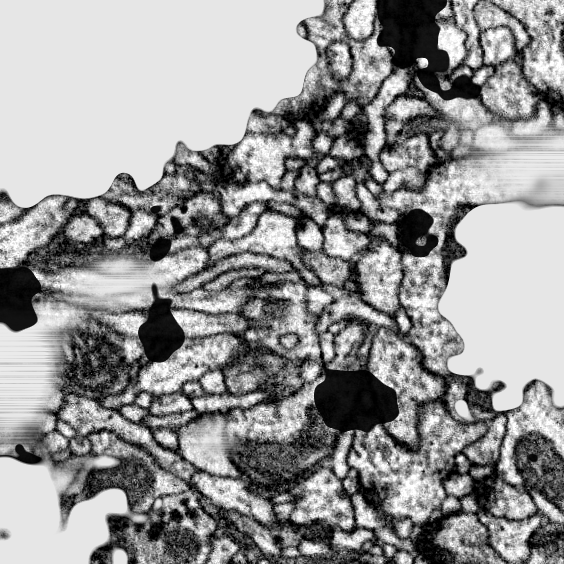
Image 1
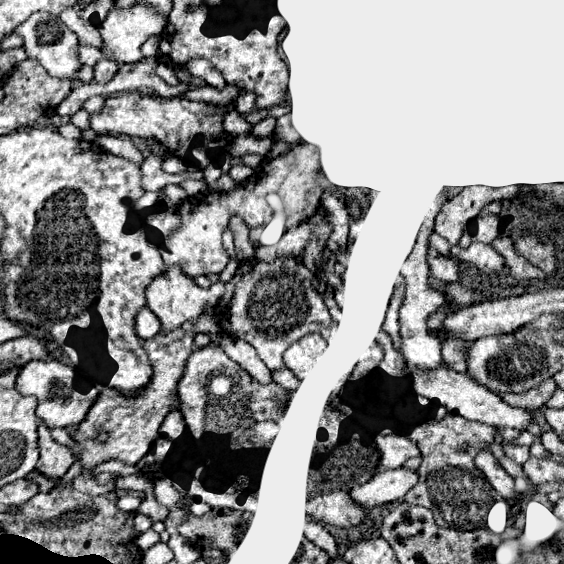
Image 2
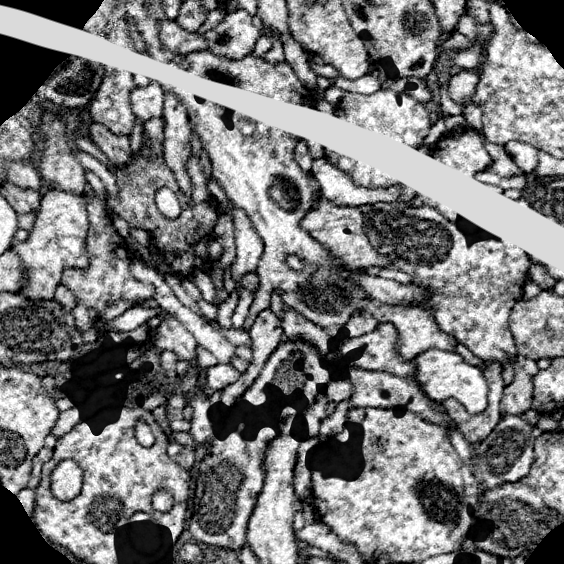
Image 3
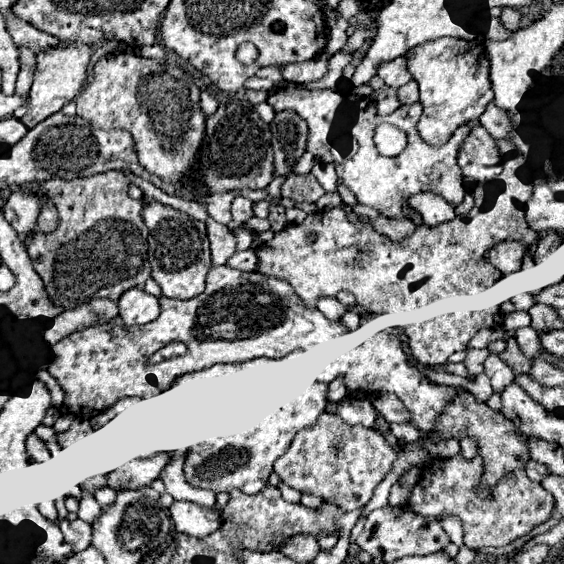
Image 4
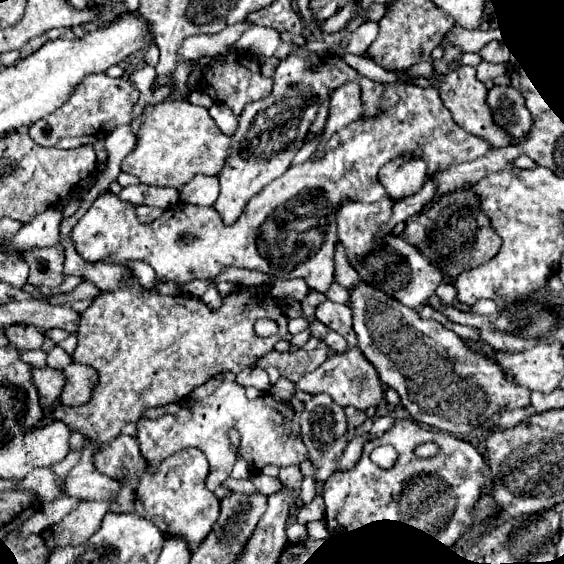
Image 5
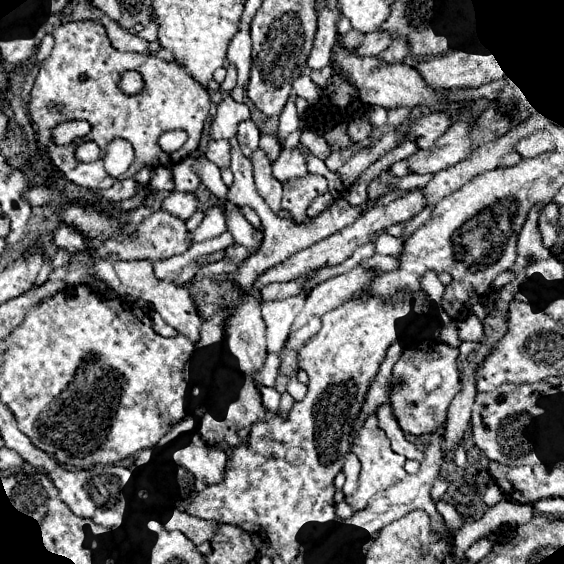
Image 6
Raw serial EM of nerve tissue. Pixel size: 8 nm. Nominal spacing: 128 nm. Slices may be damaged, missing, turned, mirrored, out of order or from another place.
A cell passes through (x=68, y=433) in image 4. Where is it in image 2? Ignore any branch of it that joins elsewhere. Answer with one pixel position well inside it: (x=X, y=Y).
(x=18, y=492)

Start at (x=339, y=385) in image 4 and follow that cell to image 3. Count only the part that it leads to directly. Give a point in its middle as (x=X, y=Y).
(x=334, y=184)

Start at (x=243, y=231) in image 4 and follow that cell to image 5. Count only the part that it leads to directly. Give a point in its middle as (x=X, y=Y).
(x=287, y=230)

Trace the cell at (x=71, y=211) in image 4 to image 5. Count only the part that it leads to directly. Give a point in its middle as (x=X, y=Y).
(x=454, y=235)

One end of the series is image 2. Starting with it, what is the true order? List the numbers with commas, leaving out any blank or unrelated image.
2, 1, 6, 3, 5, 4

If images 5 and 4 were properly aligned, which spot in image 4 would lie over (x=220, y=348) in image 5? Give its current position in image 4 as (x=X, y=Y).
(x=360, y=232)

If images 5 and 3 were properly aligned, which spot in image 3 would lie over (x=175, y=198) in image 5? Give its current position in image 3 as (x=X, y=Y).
(x=320, y=170)

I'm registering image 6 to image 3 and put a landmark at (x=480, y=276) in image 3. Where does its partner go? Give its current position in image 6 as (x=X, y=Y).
(x=287, y=489)

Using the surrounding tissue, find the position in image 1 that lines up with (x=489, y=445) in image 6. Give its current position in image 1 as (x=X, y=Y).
(x=208, y=535)

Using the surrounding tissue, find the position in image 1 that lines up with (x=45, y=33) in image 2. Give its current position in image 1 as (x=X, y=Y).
(x=501, y=39)

